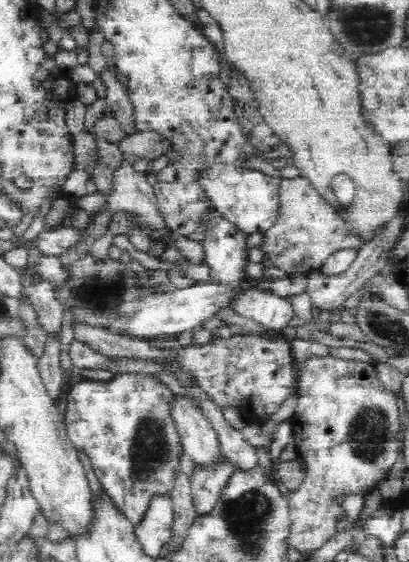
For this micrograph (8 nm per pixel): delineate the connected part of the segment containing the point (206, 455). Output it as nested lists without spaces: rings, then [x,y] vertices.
[[[184,396],[173,397],[170,415],[174,419],[182,450],[193,462],[208,463],[221,452],[210,421]]]

